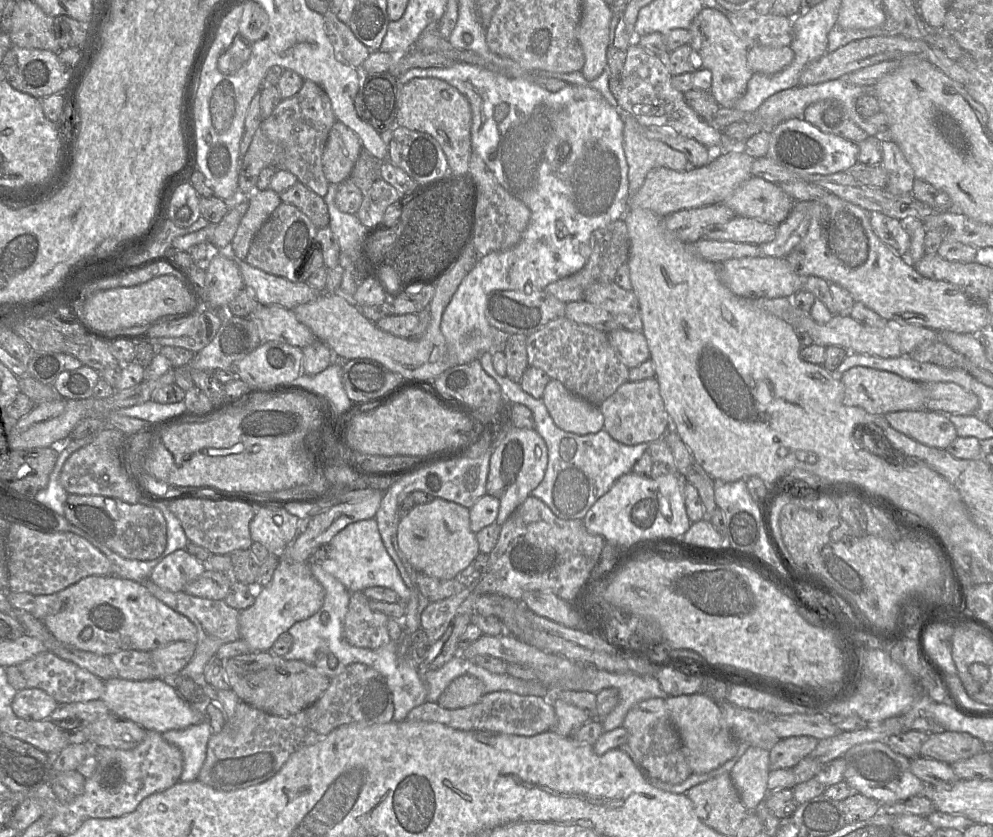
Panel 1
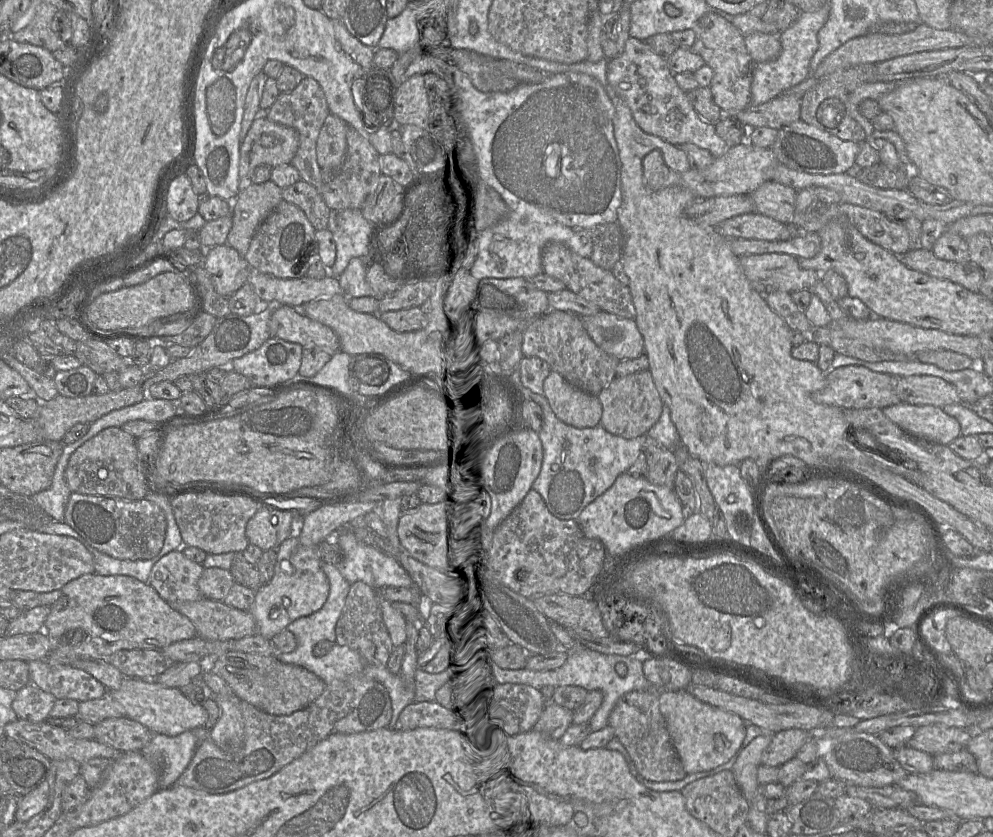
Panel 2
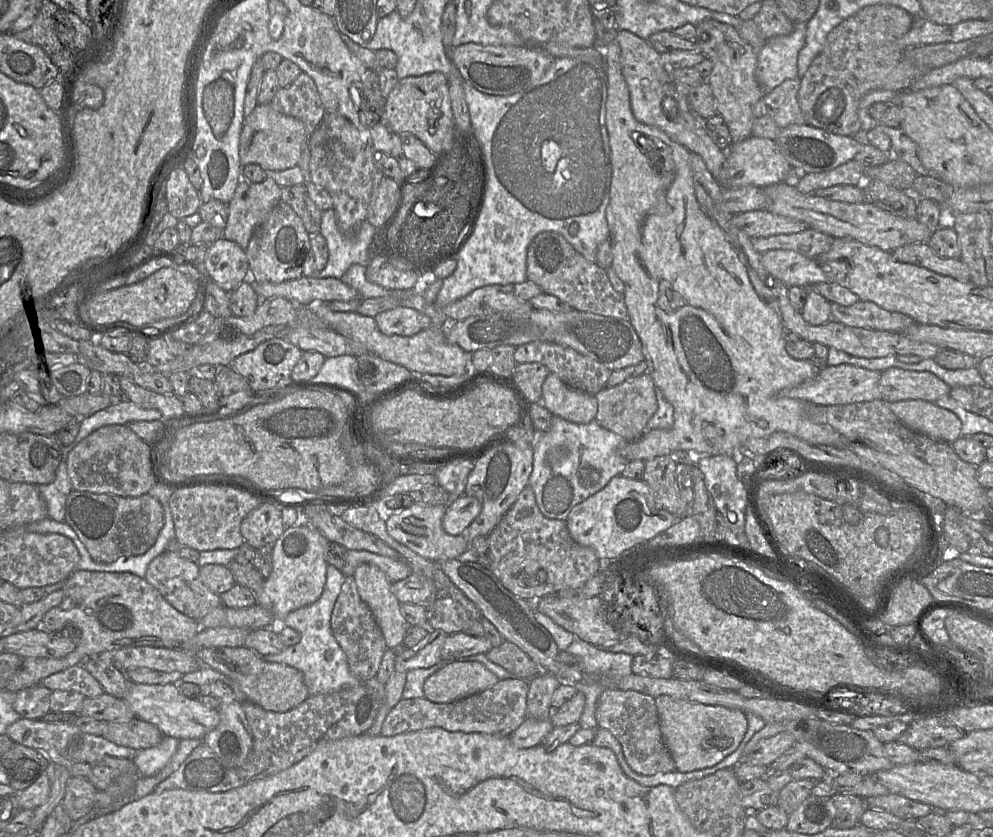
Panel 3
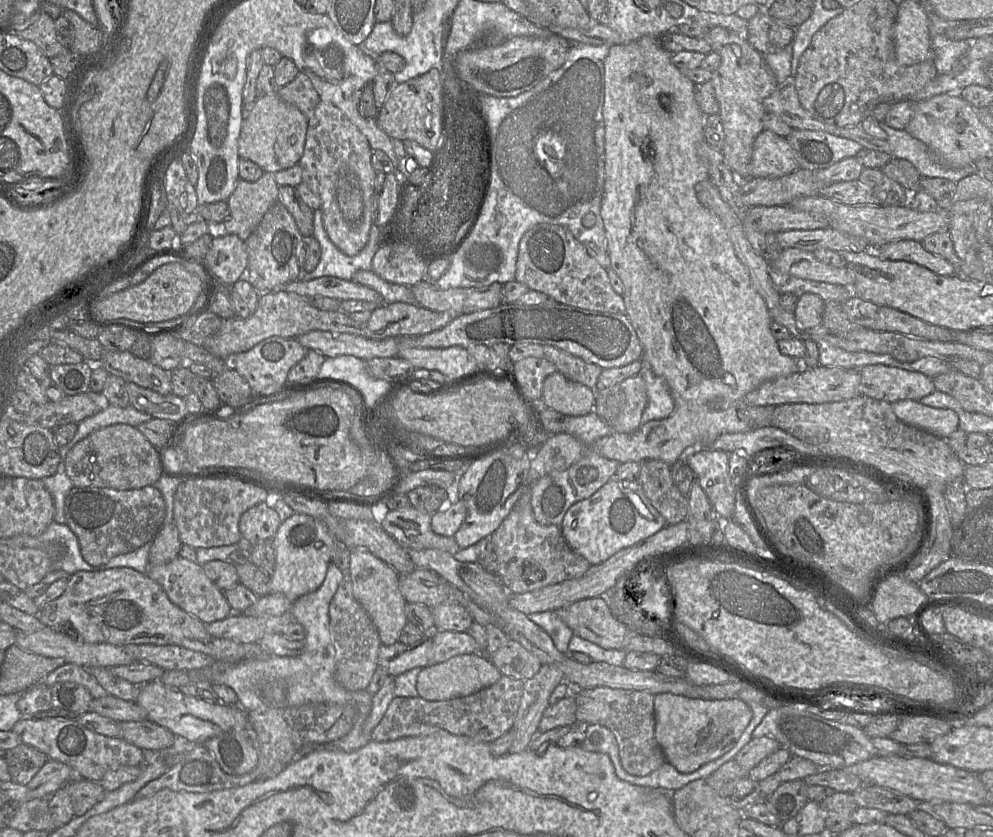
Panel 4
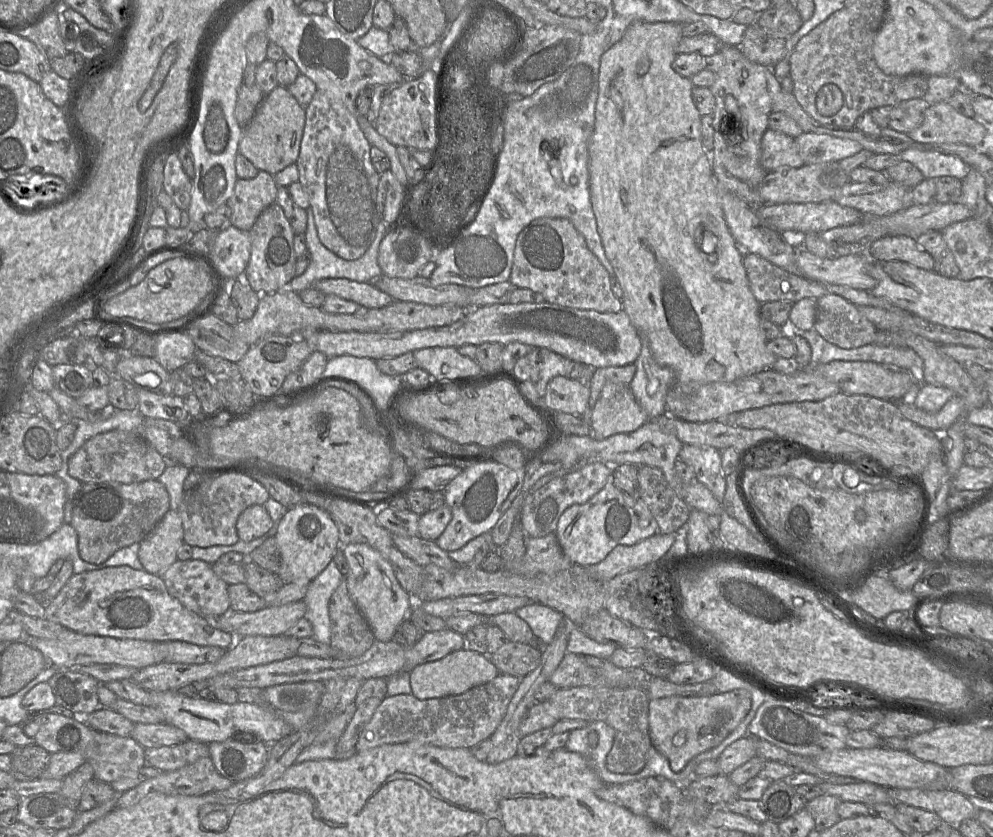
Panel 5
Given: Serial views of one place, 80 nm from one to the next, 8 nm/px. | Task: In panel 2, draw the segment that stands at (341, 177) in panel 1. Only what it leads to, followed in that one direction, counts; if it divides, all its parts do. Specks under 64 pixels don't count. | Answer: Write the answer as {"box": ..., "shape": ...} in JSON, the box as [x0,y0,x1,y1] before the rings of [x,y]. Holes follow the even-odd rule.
{"box":[316,114,348,170],"shape":[[[329,114],[320,130],[316,153],[317,161],[323,170],[338,169],[346,155],[346,134],[348,125],[335,115]]]}

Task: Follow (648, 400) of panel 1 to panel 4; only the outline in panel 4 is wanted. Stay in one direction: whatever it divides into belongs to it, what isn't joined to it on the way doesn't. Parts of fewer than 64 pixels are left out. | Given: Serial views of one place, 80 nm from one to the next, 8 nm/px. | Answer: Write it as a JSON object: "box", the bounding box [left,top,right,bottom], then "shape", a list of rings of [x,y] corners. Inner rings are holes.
{"box":[594,375,647,434],"shape":[[[640,375],[595,393],[594,411],[613,431],[629,434],[640,428],[647,406],[645,381]]]}

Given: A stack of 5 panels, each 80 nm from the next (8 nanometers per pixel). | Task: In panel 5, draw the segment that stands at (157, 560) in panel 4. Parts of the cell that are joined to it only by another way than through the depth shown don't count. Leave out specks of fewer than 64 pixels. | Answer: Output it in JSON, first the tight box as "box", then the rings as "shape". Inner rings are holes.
{"box":[138,509,184,574],"shape":[[[169,509],[156,527],[139,543],[138,558],[145,571],[161,574],[177,559],[177,552],[184,544],[182,519],[178,509]]]}

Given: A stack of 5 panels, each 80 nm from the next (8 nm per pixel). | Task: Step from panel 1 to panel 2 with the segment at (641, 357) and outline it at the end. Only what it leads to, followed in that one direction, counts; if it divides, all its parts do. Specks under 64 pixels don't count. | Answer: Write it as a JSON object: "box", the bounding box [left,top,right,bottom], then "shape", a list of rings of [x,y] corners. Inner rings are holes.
{"box":[580,313,644,362],"shape":[[[605,313],[580,320],[595,347],[619,362],[638,359],[644,354],[643,338],[635,321],[622,320]]]}

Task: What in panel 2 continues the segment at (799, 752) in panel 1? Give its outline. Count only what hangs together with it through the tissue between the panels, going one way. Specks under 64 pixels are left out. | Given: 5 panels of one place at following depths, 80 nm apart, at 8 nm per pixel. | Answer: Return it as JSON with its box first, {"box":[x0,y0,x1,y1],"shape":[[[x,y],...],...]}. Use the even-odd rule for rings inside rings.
{"box":[761,729,810,767],"shape":[[[786,729],[772,736],[761,755],[761,764],[780,767],[796,756],[798,750],[810,739],[810,733],[802,729]]]}

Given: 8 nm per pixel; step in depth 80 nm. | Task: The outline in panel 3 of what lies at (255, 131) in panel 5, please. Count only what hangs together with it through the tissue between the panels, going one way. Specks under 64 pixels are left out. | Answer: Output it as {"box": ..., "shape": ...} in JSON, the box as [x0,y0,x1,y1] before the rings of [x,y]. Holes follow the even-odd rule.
{"box":[239,104,307,171],"shape":[[[258,104],[246,116],[240,133],[239,156],[242,166],[258,164],[266,171],[281,171],[298,164],[307,143],[304,124],[292,116],[275,111],[270,104]]]}

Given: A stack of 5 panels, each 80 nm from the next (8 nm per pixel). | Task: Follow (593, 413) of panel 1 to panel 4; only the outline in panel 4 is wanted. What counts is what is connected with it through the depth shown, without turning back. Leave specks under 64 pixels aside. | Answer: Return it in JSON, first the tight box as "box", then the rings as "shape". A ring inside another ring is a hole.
{"box":[542,374,596,416],"shape":[[[563,374],[549,375],[543,384],[542,405],[565,416],[584,416],[594,410],[596,393]]]}

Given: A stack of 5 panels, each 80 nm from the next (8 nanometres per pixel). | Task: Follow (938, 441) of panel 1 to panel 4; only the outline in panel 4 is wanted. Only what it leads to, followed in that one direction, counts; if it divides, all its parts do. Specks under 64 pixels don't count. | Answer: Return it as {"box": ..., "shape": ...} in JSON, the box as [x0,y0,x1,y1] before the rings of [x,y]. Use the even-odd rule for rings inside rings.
{"box":[892,400,959,440],"shape":[[[914,400],[894,402],[892,408],[904,423],[945,440],[959,428],[959,417],[951,409],[933,408]]]}

